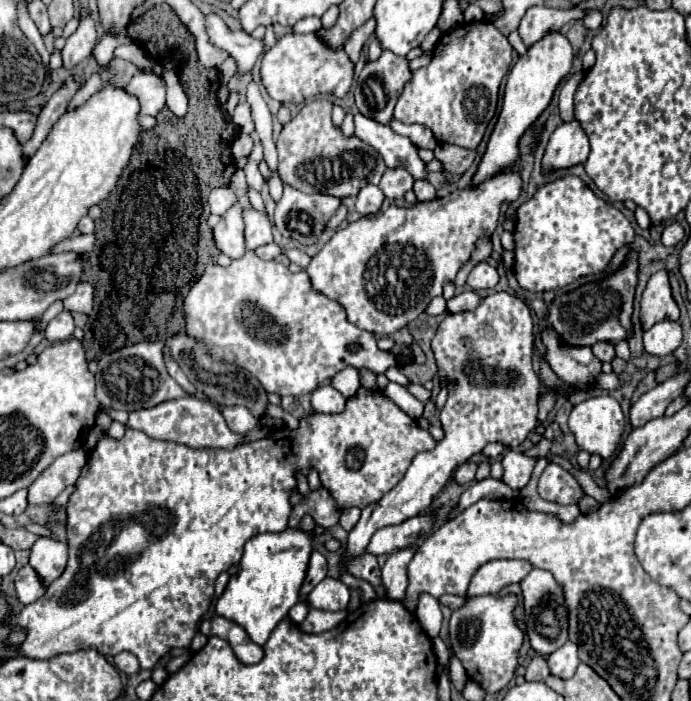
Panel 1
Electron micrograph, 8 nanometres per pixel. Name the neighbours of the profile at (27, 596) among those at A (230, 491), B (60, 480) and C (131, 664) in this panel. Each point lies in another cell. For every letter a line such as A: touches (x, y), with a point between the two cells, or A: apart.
A: touches (37, 599)
B: apart
C: apart

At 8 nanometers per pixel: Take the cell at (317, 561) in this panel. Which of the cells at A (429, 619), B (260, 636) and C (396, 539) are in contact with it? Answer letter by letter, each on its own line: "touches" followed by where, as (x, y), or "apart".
A: apart
B: touches (305, 575)
C: apart

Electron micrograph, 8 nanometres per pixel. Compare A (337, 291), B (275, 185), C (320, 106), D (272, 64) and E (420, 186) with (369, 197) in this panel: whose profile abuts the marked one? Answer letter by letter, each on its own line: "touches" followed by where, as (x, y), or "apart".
A: touches (372, 214)
B: apart
C: touches (363, 186)
D: apart
E: apart

